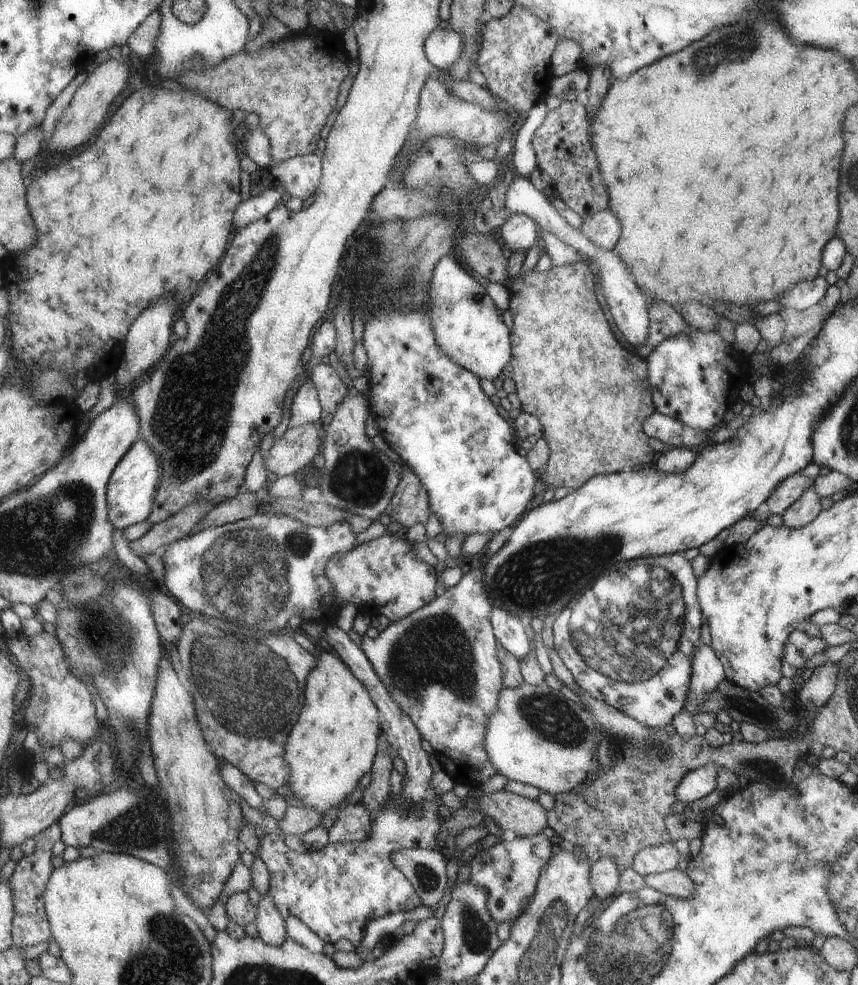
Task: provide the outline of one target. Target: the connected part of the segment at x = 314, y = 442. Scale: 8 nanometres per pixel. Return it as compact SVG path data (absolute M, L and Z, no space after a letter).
M319 424L287 428L287 432L273 442L269 454L265 456L265 466L277 478L297 476L309 464L321 460L323 440Z

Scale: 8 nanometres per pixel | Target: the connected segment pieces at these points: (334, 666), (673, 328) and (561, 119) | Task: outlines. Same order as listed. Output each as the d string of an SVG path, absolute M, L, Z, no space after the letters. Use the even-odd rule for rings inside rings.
M317 650L317 658L319 664L307 678L307 704L287 742L287 762L293 768L287 784L297 794L295 800L289 798L291 806L317 808L327 816L347 800L361 776L373 770L381 750L383 712L339 654Z
M647 302L647 316L649 316L649 332L647 332L647 342L643 346L633 348L637 356L643 360L653 352L657 344L663 340L677 336L685 332L689 326L681 318L681 314L667 302Z
M561 102L561 106L551 112L545 124L537 130L535 148L539 156L539 168L543 168L555 180L555 196L563 208L571 208L575 214L585 218L611 206L607 182L603 180L599 160L593 152L593 132L589 132L585 106L577 102ZM557 148L563 150L559 158L555 156Z

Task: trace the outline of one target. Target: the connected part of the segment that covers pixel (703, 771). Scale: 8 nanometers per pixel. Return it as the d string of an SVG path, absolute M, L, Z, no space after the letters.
M705 764L701 768L689 770L675 788L677 802L681 800L685 804L691 804L693 800L699 800L699 798L707 796L709 792L713 792L715 784L717 784L717 770L719 770L719 766L715 766L715 764Z

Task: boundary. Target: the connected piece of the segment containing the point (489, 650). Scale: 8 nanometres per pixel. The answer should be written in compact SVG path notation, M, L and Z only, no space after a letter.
M477 566L465 572L457 586L447 588L447 592L429 606L389 624L377 638L367 638L367 634L361 636L361 646L373 662L377 674L389 686L393 698L415 720L421 736L433 746L437 766L445 768L457 784L471 788L479 786L479 782L485 782L493 774L499 774L485 748L487 724L497 712L499 696L505 688L503 662L499 660L499 638L495 636L495 626L491 620L493 608L495 604L485 584L485 568Z

